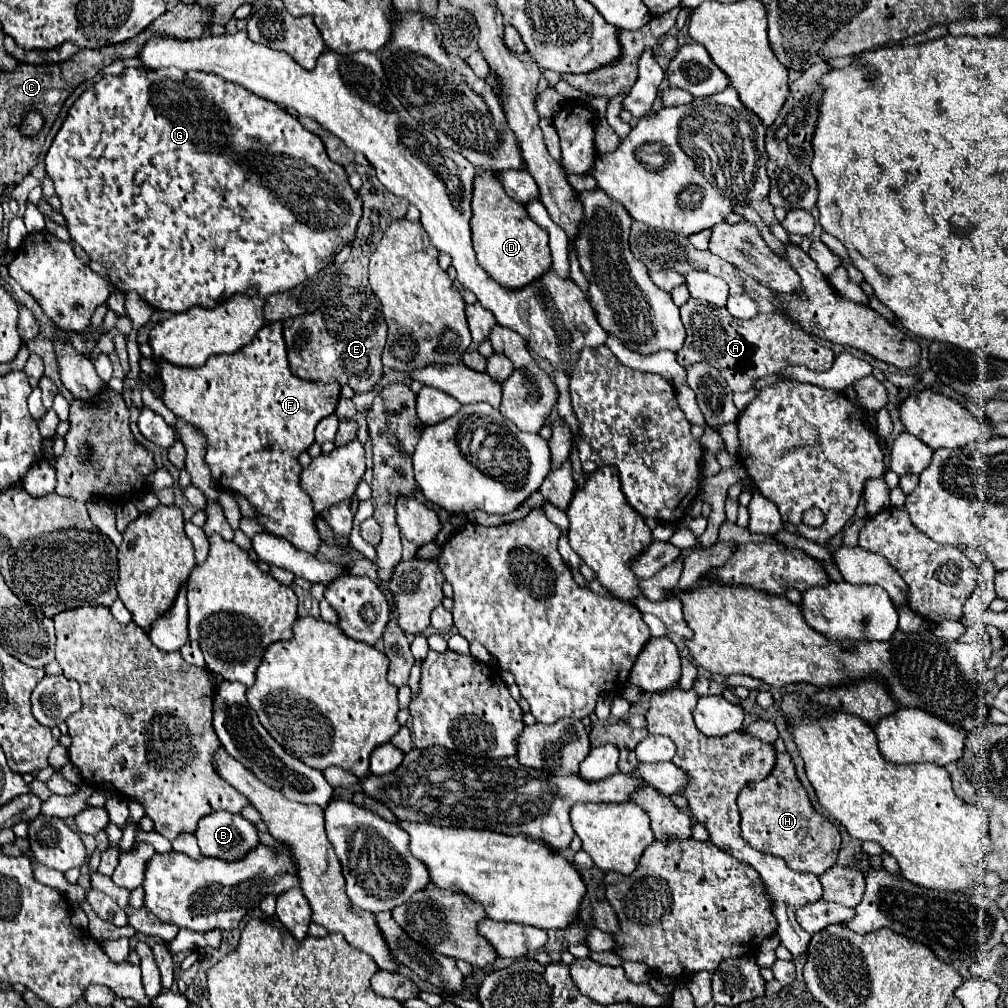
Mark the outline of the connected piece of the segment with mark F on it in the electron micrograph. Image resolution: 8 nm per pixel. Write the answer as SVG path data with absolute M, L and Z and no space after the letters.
M267 323L241 351L231 355L213 355L201 367L177 367L161 359L161 381L165 385L163 403L181 419L199 427L207 435L205 461L211 467L213 479L221 489L233 489L241 493L259 513L257 521L267 531L291 541L297 549L311 555L319 551L321 537L315 527L315 513L311 499L299 487L301 465L297 457L315 443L315 425L331 415L337 407L341 385L307 381L291 373L287 361L287 349L283 341L283 323Z

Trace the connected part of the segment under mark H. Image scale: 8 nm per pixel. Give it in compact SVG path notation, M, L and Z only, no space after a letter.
M787 753L777 755L777 763L765 781L749 783L737 799L741 813L741 835L757 851L781 857L793 871L825 873L835 865L841 835L839 829L821 813L817 813L807 791L795 777L795 765Z

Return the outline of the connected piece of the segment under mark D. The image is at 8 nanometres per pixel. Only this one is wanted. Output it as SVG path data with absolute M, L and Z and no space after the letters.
M479 169L473 179L473 217L471 217L471 235L477 261L485 271L503 287L519 289L543 275L551 267L549 235L543 227L533 223L525 207L505 193L497 171Z

